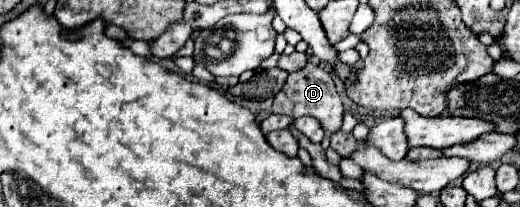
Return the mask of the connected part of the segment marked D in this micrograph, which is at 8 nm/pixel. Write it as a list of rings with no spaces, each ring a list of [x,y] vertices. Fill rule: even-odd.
[[[308,62],[302,70],[288,74],[282,90],[274,96],[274,104],[272,104],[272,112],[274,114],[288,114],[292,118],[300,118],[300,116],[312,116],[320,122],[320,126],[324,128],[324,132],[338,132],[342,126],[342,114],[344,114],[344,106],[342,100],[336,92],[336,86],[330,78],[330,74],[320,68],[318,64]]]

